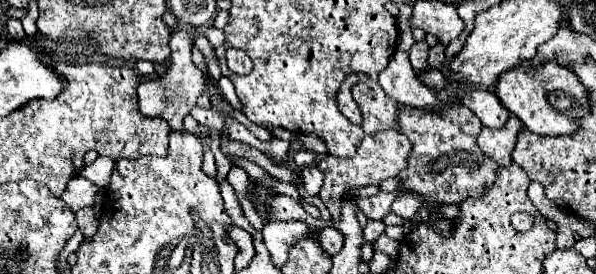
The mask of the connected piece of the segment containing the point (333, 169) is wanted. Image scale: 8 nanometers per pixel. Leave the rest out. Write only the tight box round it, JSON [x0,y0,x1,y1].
[318,129,410,219]

